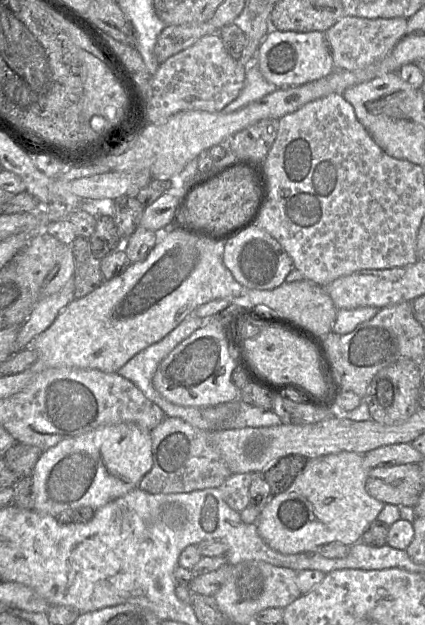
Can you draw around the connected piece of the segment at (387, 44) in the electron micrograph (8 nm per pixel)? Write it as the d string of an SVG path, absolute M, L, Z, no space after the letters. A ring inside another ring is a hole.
M343 16L325 32L334 70L361 70L383 58L405 34L407 21L400 17L367 19Z

